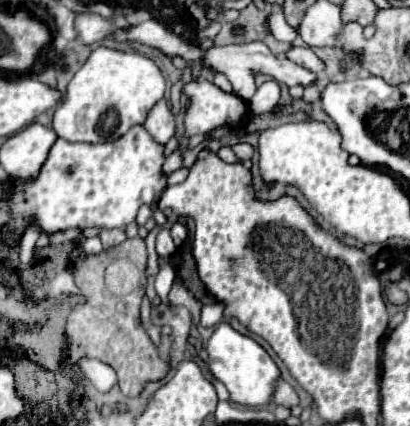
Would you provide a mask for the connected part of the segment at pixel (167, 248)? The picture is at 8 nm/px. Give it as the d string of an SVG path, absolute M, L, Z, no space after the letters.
M164 225L156 237L156 251L160 257L170 257L174 251L177 251L178 247L172 241L170 237L170 227Z

